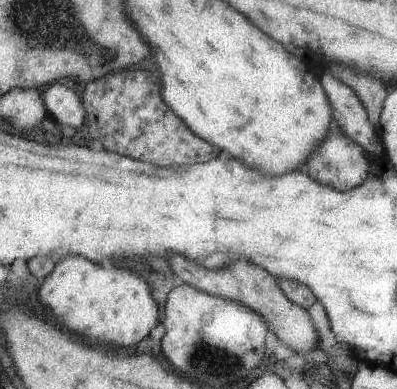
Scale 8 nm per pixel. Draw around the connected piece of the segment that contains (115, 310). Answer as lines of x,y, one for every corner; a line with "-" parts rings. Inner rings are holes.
68,256
48,276
40,296
46,306
52,306
60,322
88,336
90,340
134,346
150,336
160,322
160,308
152,294
153,285
153,280
146,282
134,270
120,266
106,268
84,256

